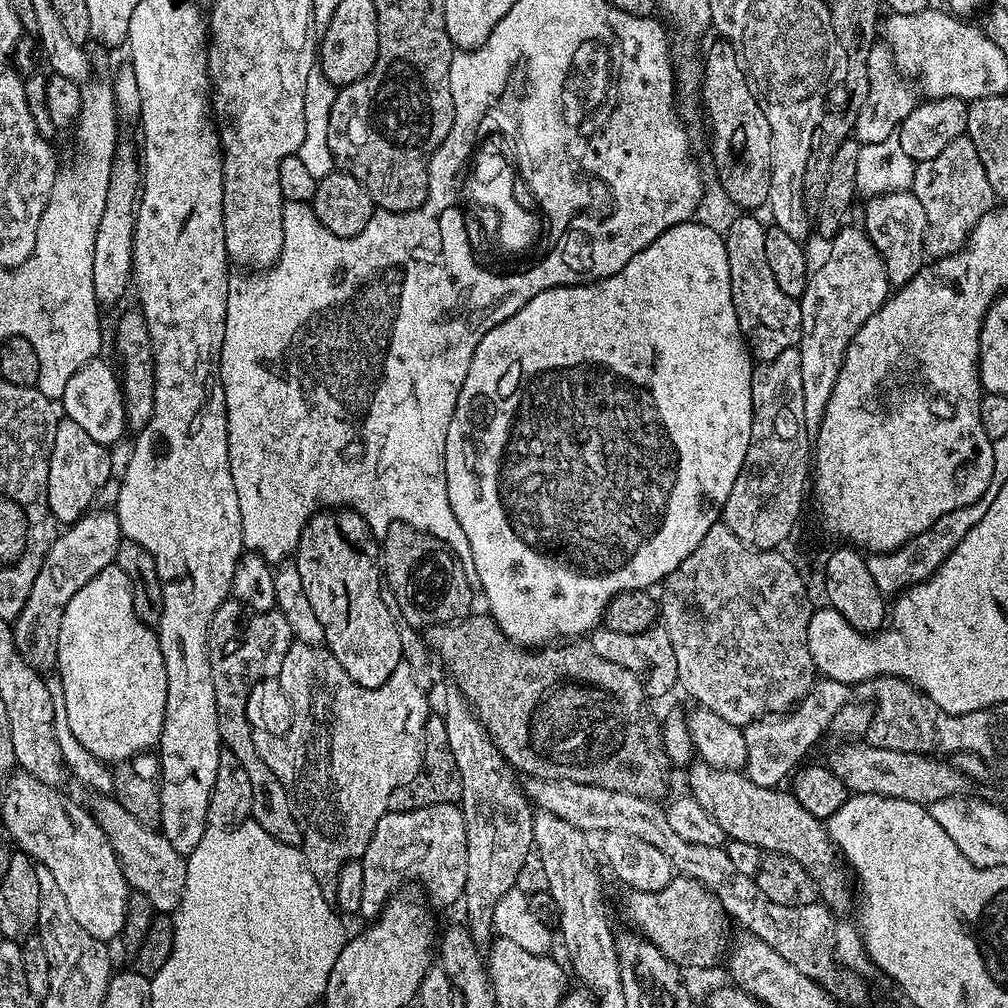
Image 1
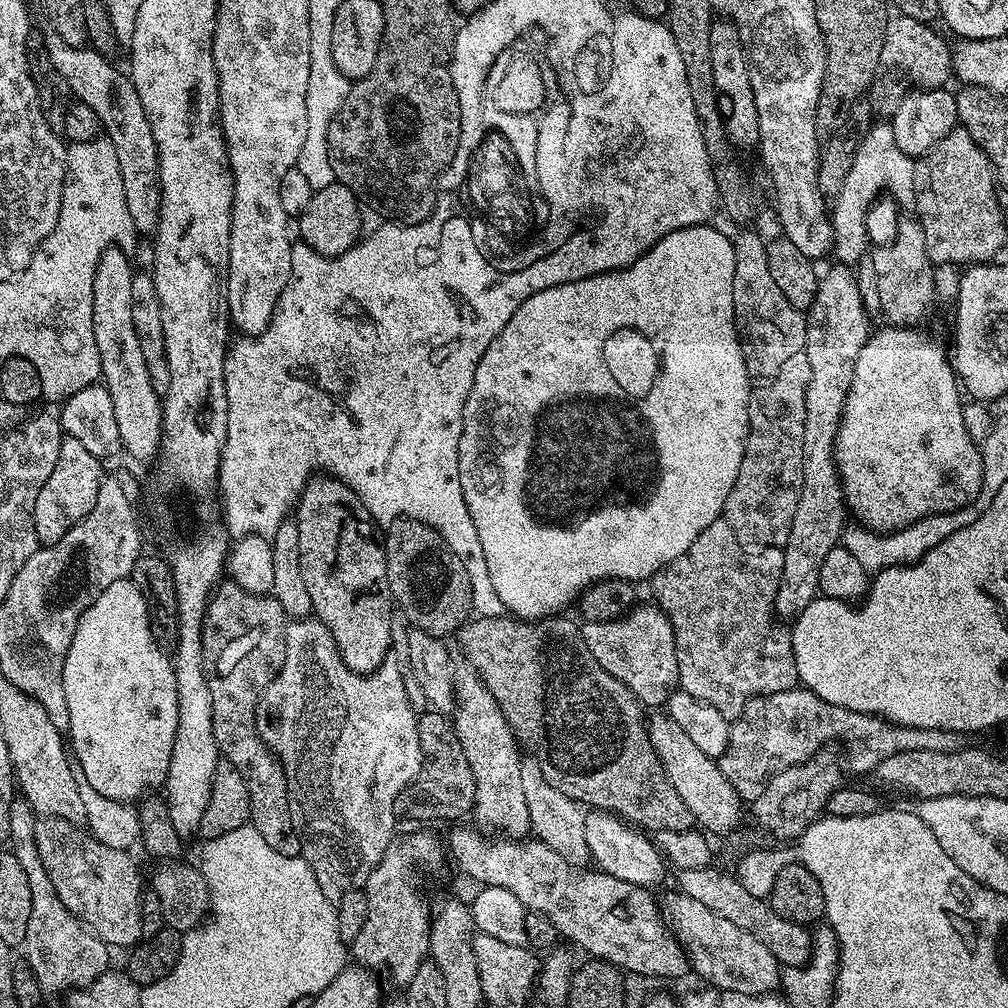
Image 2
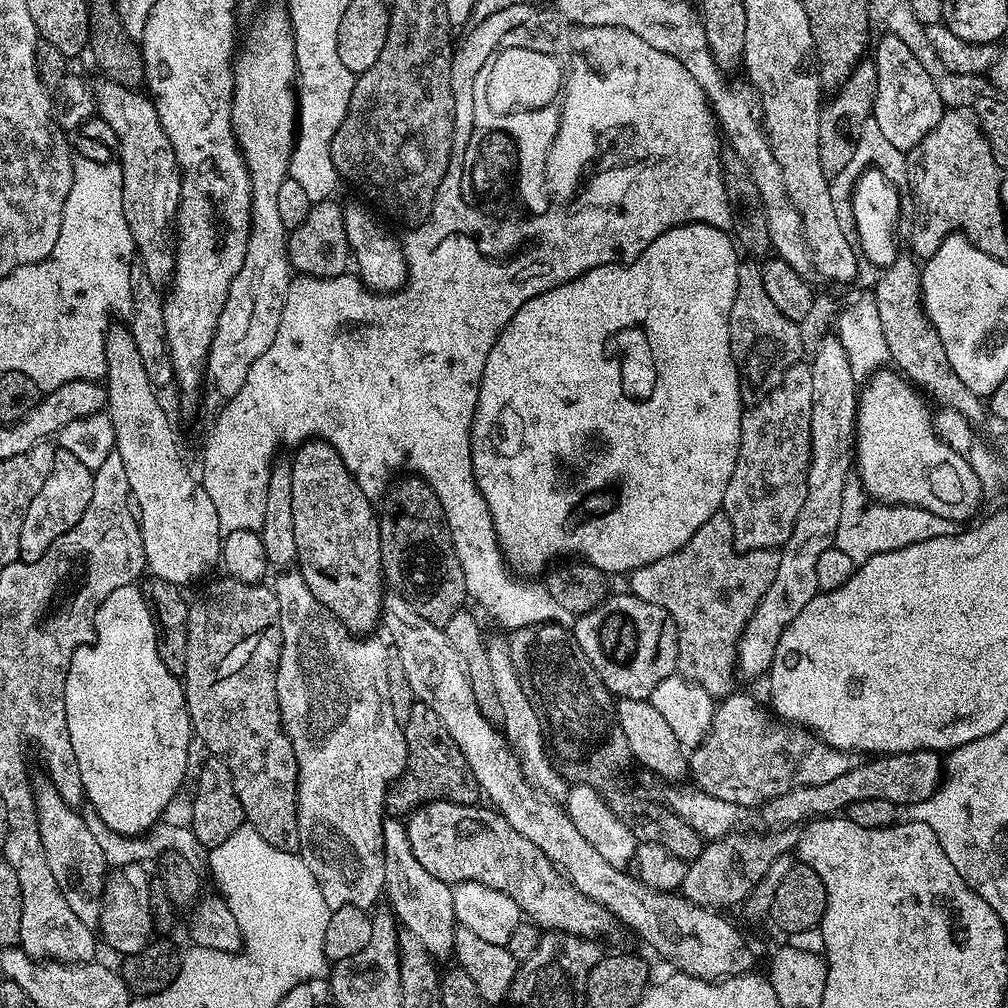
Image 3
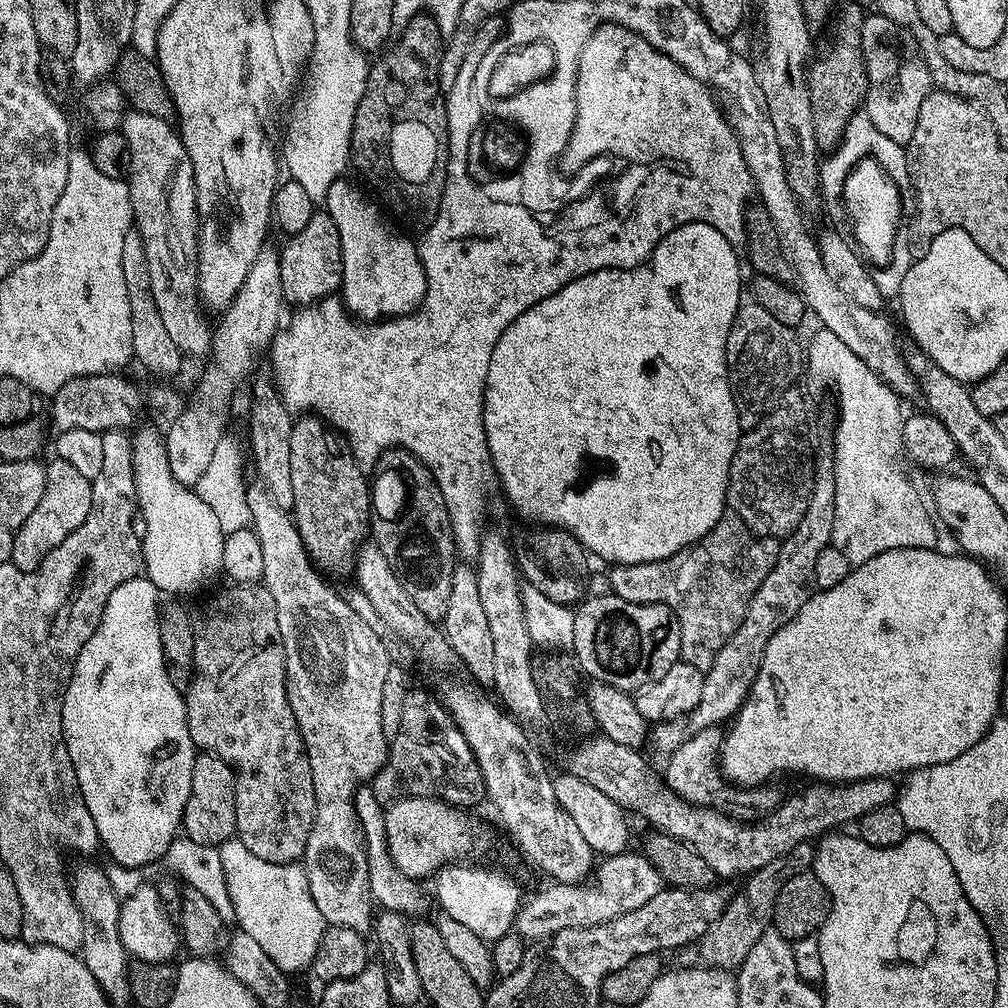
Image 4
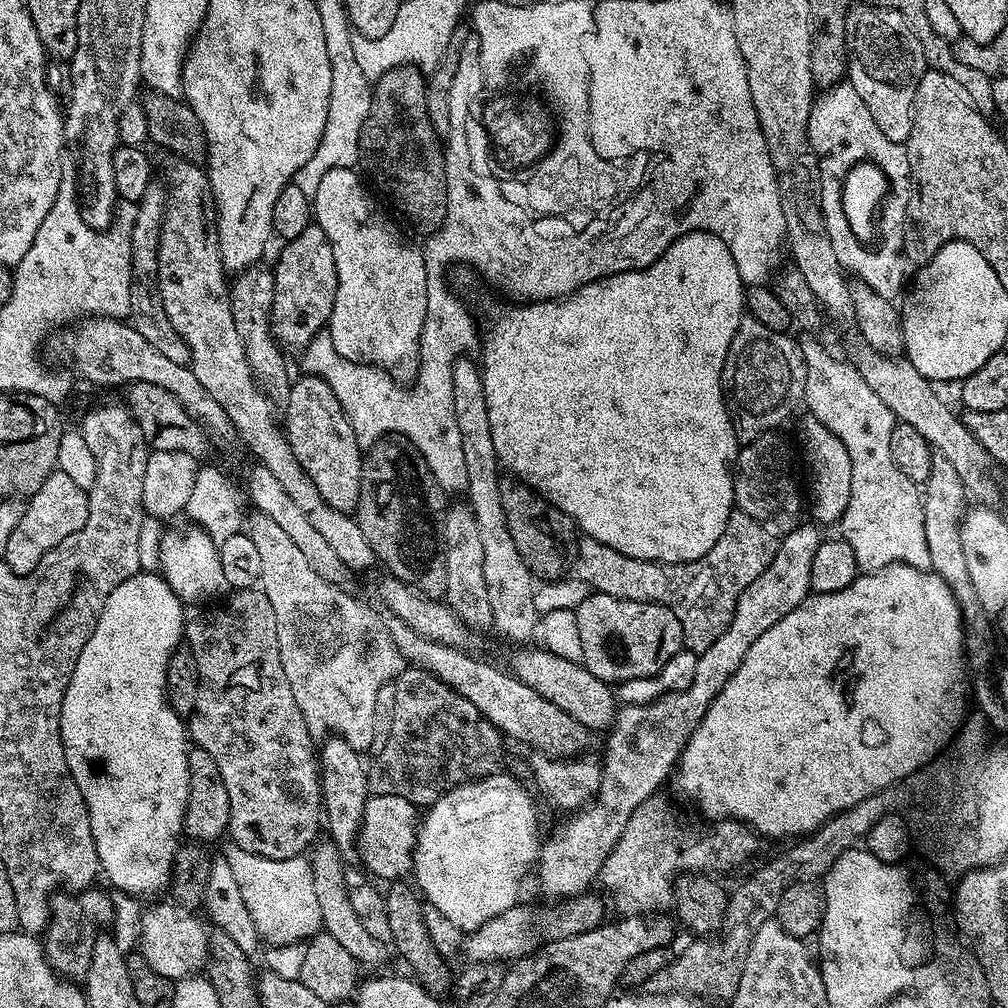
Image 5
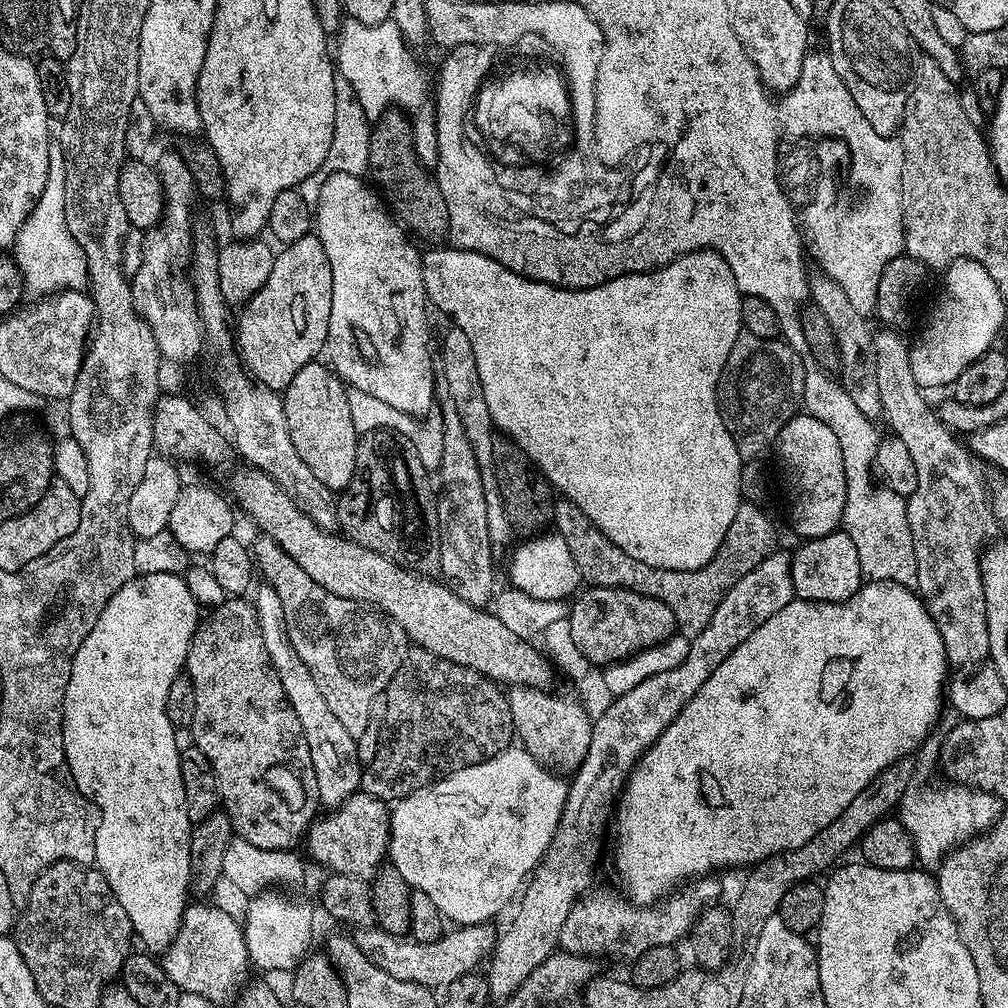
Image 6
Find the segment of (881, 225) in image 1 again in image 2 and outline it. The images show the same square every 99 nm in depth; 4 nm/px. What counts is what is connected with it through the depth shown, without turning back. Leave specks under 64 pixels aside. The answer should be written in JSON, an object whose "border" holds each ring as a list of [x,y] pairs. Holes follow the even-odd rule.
{"border":[[[901,218],[897,234],[888,244],[871,253],[872,276],[876,279],[876,300],[892,326],[920,326],[932,308],[936,296],[936,272],[932,259],[926,254],[926,234],[922,234],[919,219]]]}

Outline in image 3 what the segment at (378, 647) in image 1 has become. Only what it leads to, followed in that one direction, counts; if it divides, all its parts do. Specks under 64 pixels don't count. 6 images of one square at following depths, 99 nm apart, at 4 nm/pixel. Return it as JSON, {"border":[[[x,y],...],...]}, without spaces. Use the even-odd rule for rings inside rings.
{"border":[[[310,439],[303,441],[299,447],[295,449],[296,457],[291,457],[292,466],[292,489],[290,490],[290,503],[294,505],[294,542],[298,546],[296,551],[296,564],[298,570],[302,574],[302,578],[306,582],[306,586],[310,586],[310,594],[314,594],[314,598],[318,598],[318,602],[322,602],[322,606],[326,606],[326,610],[330,610],[338,617],[353,634],[368,634],[372,627],[380,624],[380,611],[384,605],[386,595],[386,581],[383,570],[382,550],[380,549],[380,521],[378,519],[377,509],[374,507],[373,501],[366,498],[366,494],[362,494],[362,490],[358,486],[358,482],[346,470],[346,462],[342,462],[342,458],[338,454],[338,450],[334,450],[334,446],[330,446],[325,440]]]}

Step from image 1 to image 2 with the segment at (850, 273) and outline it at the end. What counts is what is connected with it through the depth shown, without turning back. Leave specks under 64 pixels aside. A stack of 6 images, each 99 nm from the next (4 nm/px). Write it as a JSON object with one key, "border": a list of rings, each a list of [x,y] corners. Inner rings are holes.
{"border":[[[836,266],[828,277],[825,275],[814,302],[806,309],[808,325],[803,351],[806,358],[810,358],[810,386],[806,386],[806,434],[802,434],[802,494],[798,498],[798,510],[794,510],[794,526],[790,530],[790,538],[783,547],[784,565],[774,609],[777,617],[795,618],[816,599],[820,592],[818,574],[822,574],[822,561],[826,554],[830,554],[830,550],[841,543],[846,527],[844,483],[836,469],[836,439],[846,394],[850,394],[850,382],[854,382],[854,362],[858,362],[858,354],[870,335],[868,316],[864,313],[864,296],[860,293],[855,278],[848,272],[851,271],[847,267]]]}

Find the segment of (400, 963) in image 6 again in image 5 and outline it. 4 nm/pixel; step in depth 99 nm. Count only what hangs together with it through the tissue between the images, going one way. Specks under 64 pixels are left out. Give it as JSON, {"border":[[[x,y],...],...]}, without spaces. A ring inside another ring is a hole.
{"border":[[[317,843],[310,852],[314,894],[318,894],[318,910],[323,931],[333,935],[343,949],[353,955],[360,966],[380,964],[384,960],[385,945],[378,938],[370,938],[362,922],[358,922],[358,914],[354,914],[354,906],[350,906],[349,885],[344,884],[344,864],[340,861],[342,853],[335,843],[327,843]],[[579,894],[561,899],[553,908],[527,908],[524,902],[518,902],[510,910],[502,910],[498,918],[490,918],[475,932],[469,932],[462,940],[462,956],[468,962],[486,962],[496,960],[512,962],[521,956],[535,952],[541,944],[550,940],[561,940],[567,936],[577,936],[599,928],[603,917],[604,904],[596,896]]]}

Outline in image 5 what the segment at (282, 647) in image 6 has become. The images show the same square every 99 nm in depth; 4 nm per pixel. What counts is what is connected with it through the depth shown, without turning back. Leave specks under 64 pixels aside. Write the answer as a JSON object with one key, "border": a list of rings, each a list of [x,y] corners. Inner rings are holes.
{"border":[[[328,738],[318,748],[318,764],[320,774],[320,794],[322,797],[322,820],[332,831],[331,839],[341,853],[353,851],[360,831],[360,819],[369,798],[368,770],[365,761],[360,761],[361,753],[339,738]]]}

